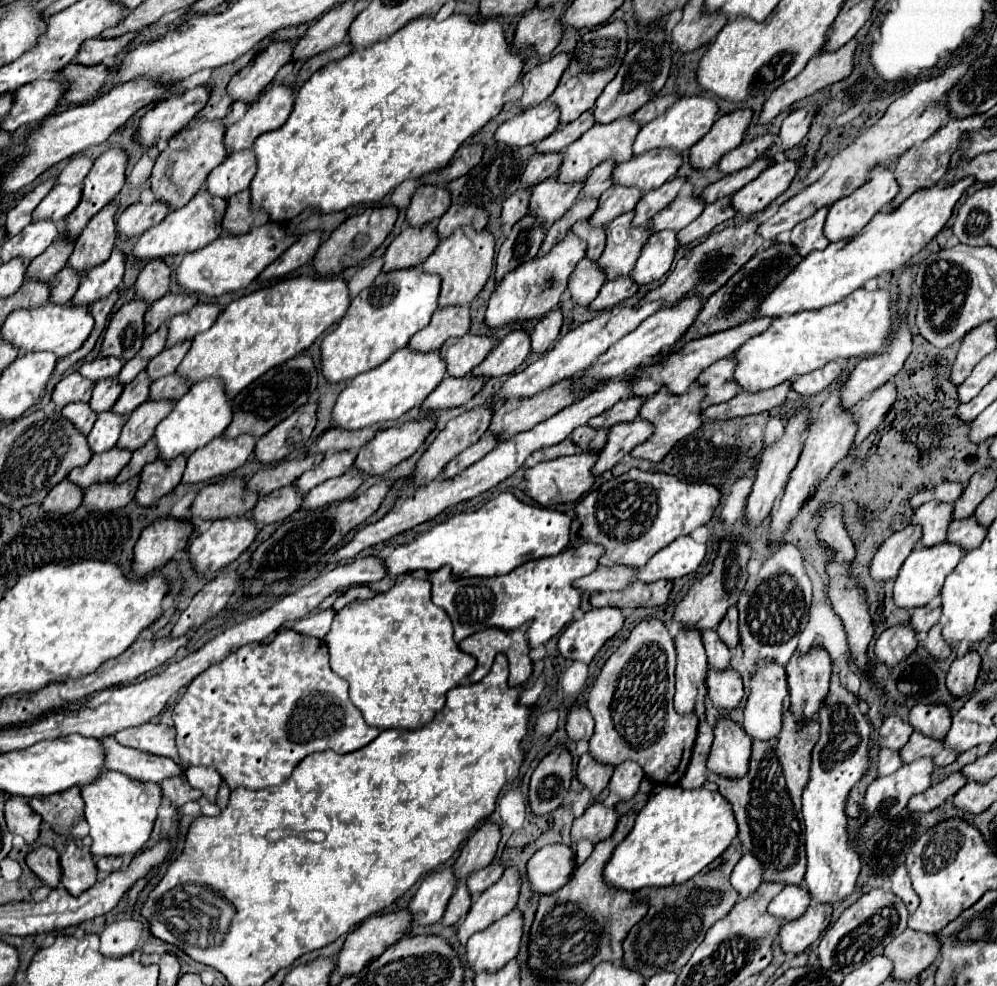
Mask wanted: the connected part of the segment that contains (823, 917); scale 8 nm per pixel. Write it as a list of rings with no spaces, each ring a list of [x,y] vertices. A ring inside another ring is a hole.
[[[808,907],[808,911],[792,921],[786,923],[778,933],[778,945],[786,955],[800,955],[804,953],[828,927],[832,917],[832,907]]]

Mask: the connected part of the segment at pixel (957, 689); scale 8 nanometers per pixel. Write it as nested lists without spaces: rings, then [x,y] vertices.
[[[970,651],[962,659],[956,659],[950,665],[950,671],[946,675],[948,691],[954,697],[964,697],[964,695],[972,693],[978,671],[980,671],[980,655],[976,651]]]

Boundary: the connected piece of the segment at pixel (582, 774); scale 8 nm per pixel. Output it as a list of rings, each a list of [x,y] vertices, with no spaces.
[[[584,753],[576,767],[576,779],[584,789],[590,791],[590,797],[596,799],[608,787],[612,771],[612,767],[604,767],[602,763],[596,763],[588,753]]]

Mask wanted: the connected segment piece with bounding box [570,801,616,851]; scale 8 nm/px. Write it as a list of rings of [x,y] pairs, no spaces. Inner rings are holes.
[[[592,803],[584,815],[574,819],[572,833],[570,833],[570,849],[576,851],[576,843],[582,839],[590,839],[592,843],[598,843],[602,839],[608,839],[616,827],[616,811],[614,807],[604,807],[602,803]]]

